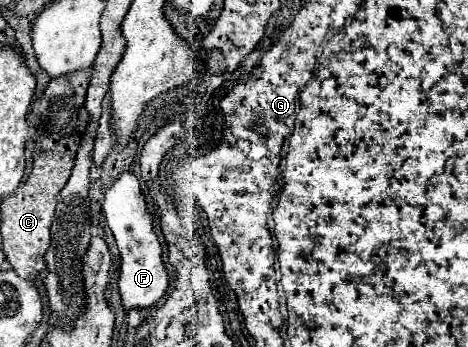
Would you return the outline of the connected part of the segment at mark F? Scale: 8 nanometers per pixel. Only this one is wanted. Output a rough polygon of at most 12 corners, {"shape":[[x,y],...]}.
{"shape":[[123,171],[103,213],[121,255],[123,307],[167,291],[161,243],[139,179]]}

